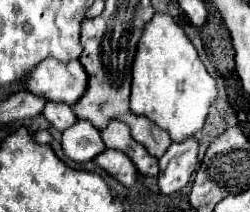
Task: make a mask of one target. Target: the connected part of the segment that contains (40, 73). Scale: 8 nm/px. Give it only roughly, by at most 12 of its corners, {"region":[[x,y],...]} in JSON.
{"region":[[44,60],[20,80],[48,102],[74,104],[88,76],[78,60]]}

